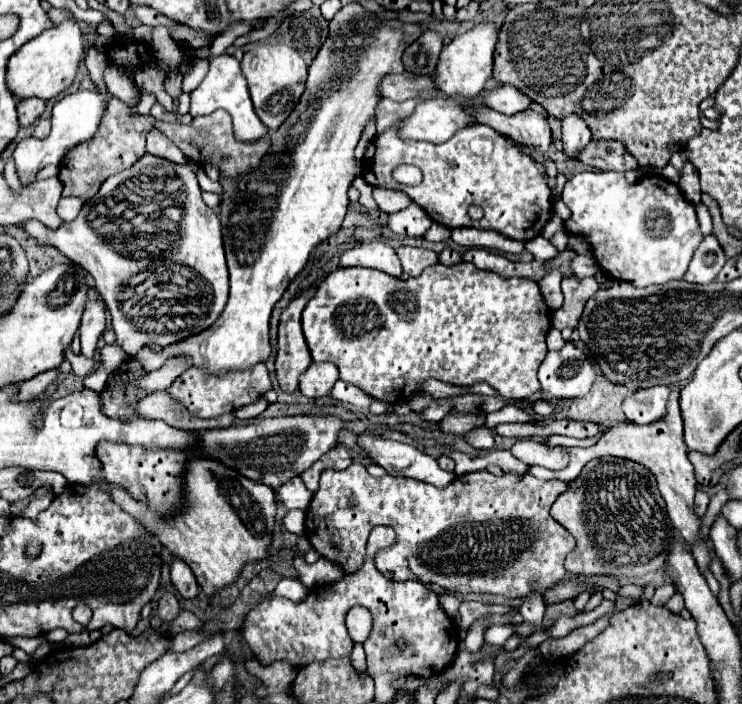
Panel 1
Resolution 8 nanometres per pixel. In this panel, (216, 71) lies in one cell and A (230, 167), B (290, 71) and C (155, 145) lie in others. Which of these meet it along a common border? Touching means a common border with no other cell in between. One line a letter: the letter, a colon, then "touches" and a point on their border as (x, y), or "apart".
A: touches (232, 124)
B: touches (251, 99)
C: apart

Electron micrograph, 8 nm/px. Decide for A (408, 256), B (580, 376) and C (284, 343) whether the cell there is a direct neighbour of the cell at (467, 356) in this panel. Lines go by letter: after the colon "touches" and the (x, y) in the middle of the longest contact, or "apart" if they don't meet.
A: touches (422, 271)
B: touches (537, 371)
C: touches (301, 324)

